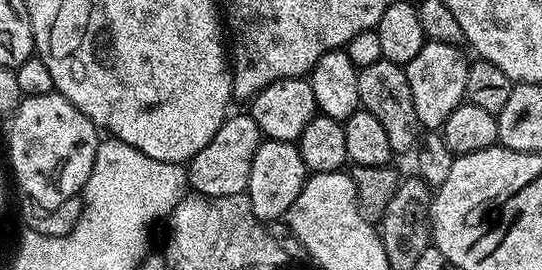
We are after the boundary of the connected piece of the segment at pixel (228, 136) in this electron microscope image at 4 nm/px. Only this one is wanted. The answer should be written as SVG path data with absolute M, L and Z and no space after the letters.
M250 113L235 114L228 114L221 129L217 129L213 141L209 141L209 145L205 145L205 149L201 149L201 153L197 153L190 163L186 164L187 182L192 192L210 199L233 197L246 192L249 185L249 169L253 169L253 157L256 156L265 136Z

